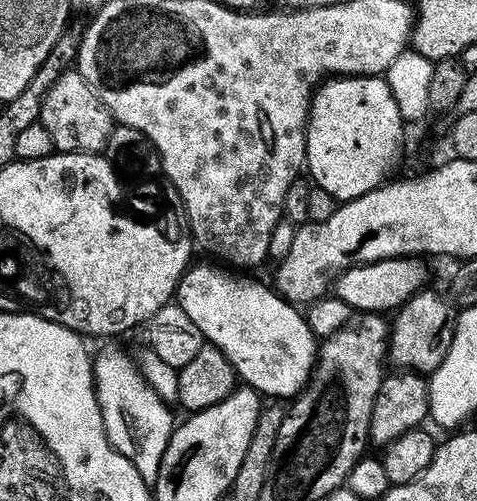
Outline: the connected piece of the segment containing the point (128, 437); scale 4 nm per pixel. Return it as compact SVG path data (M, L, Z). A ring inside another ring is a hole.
M109 348L93 360L93 377L97 403L108 440L121 455L135 465L146 483L154 485L157 480L159 464L163 452L170 442L175 429L173 416L162 398L174 401L178 392L177 373L169 364L159 359L153 350L145 348L139 358L142 374L136 366L119 350ZM156 392L162 397L160 397Z

